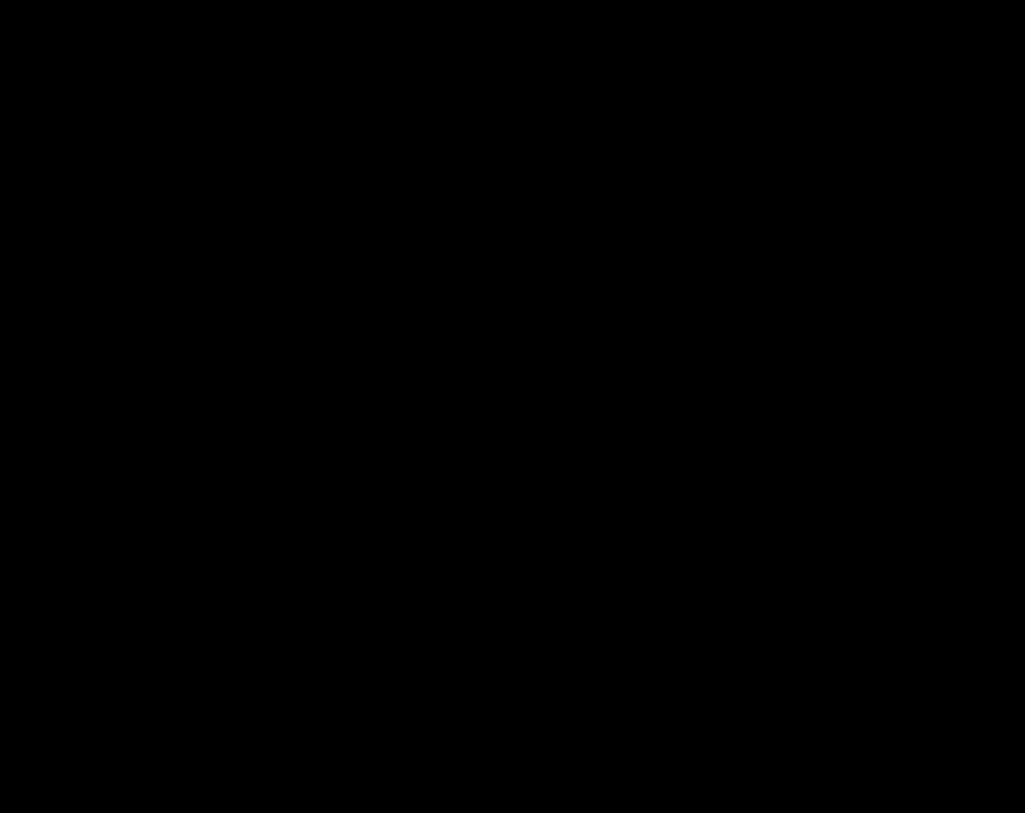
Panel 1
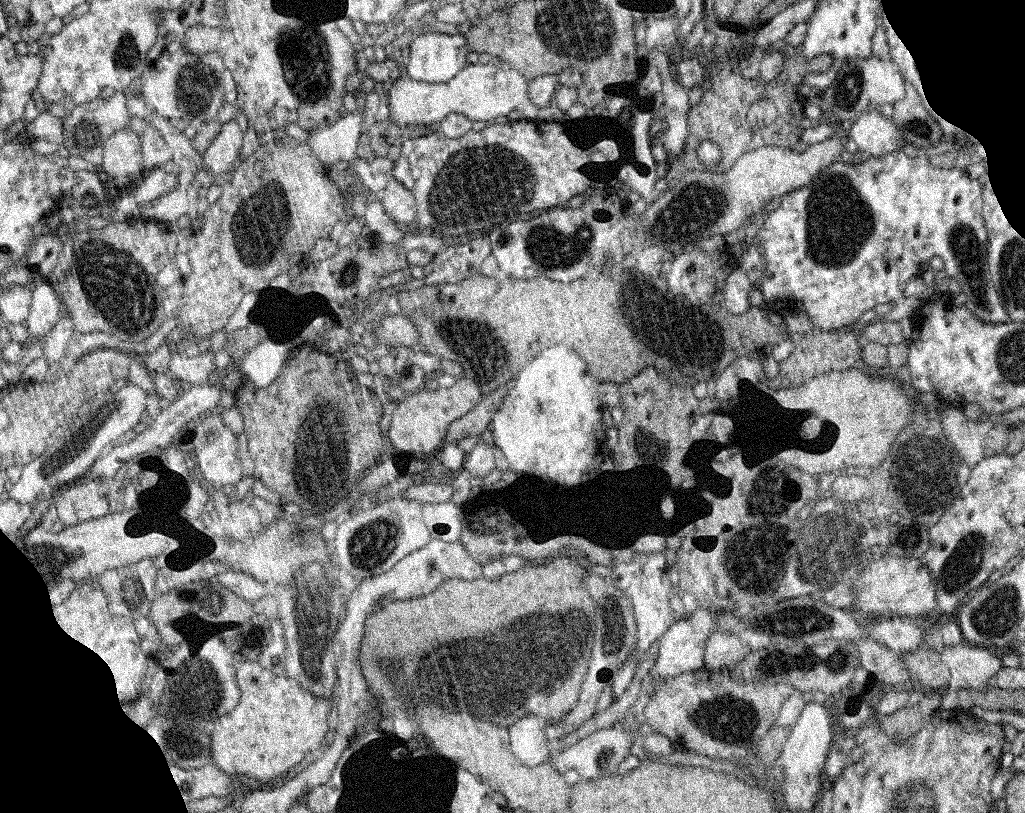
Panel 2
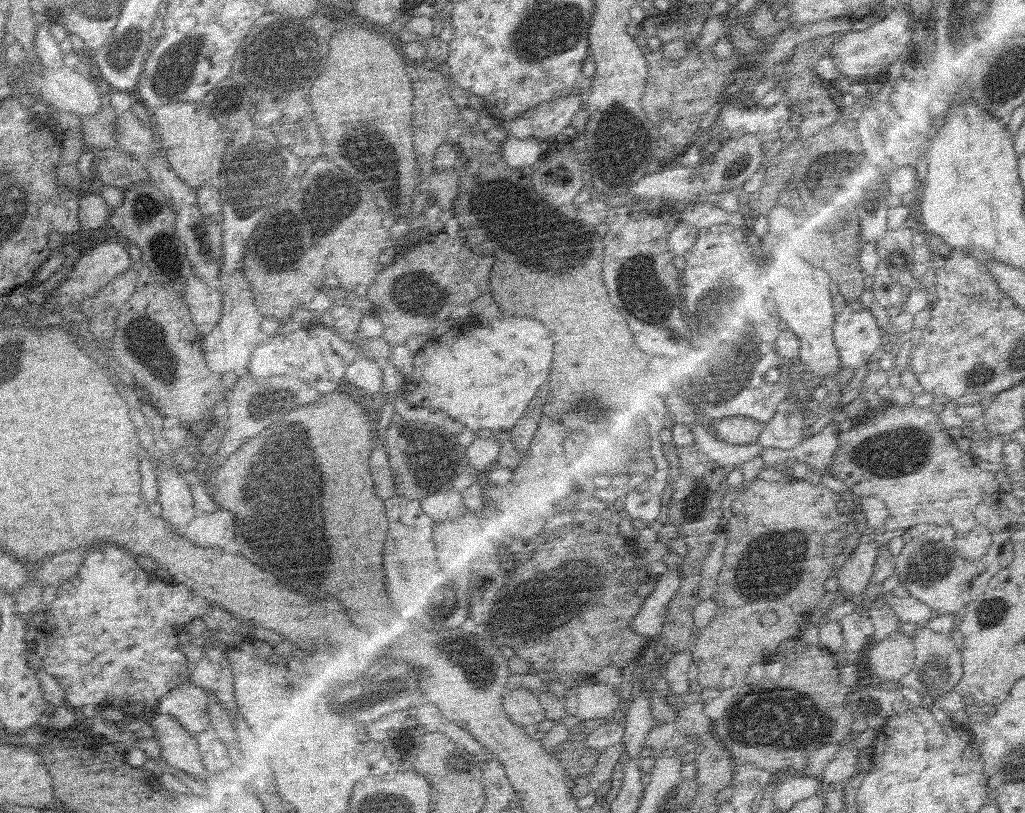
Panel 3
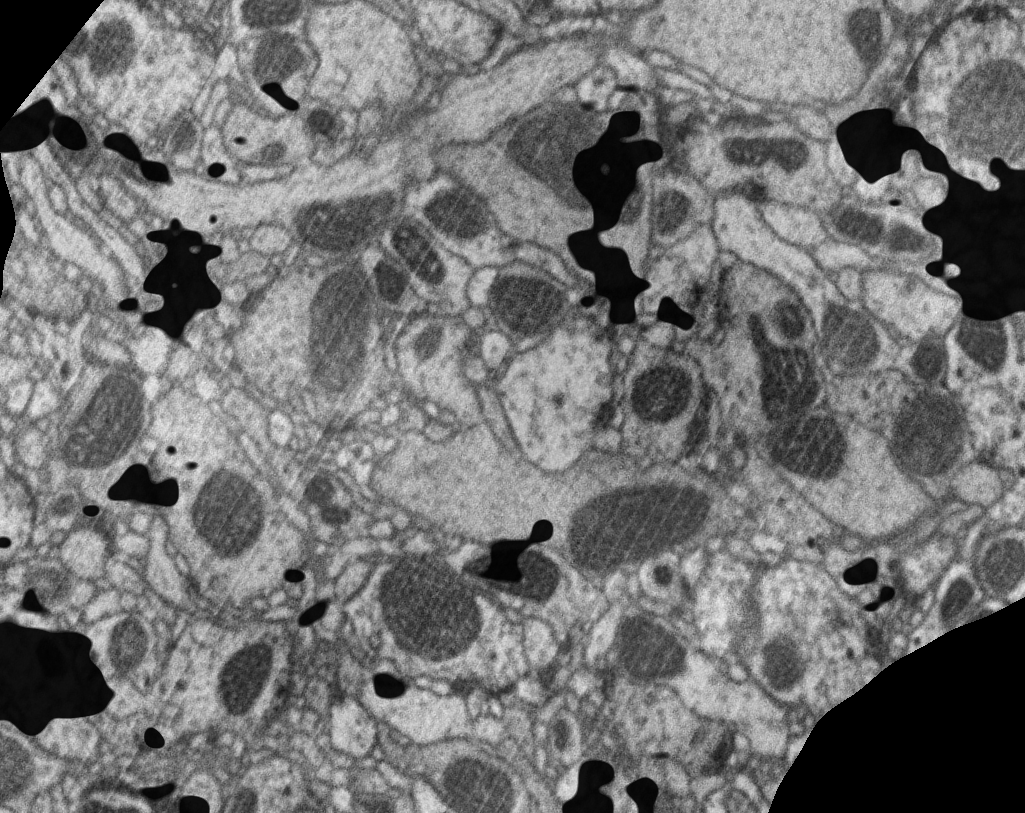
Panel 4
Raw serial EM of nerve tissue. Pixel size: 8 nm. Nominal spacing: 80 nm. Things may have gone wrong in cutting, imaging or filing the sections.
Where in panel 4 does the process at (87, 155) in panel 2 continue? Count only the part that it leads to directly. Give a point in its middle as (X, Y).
(51, 587)

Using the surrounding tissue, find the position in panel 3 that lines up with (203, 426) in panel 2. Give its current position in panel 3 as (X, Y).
(621, 700)

